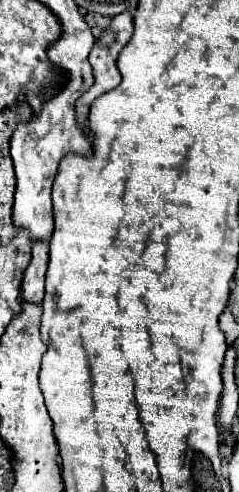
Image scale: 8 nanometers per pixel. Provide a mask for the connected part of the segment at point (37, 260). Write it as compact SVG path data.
M48 242L32 246L32 260L22 280L22 300L30 304L42 304L44 276L48 268Z

